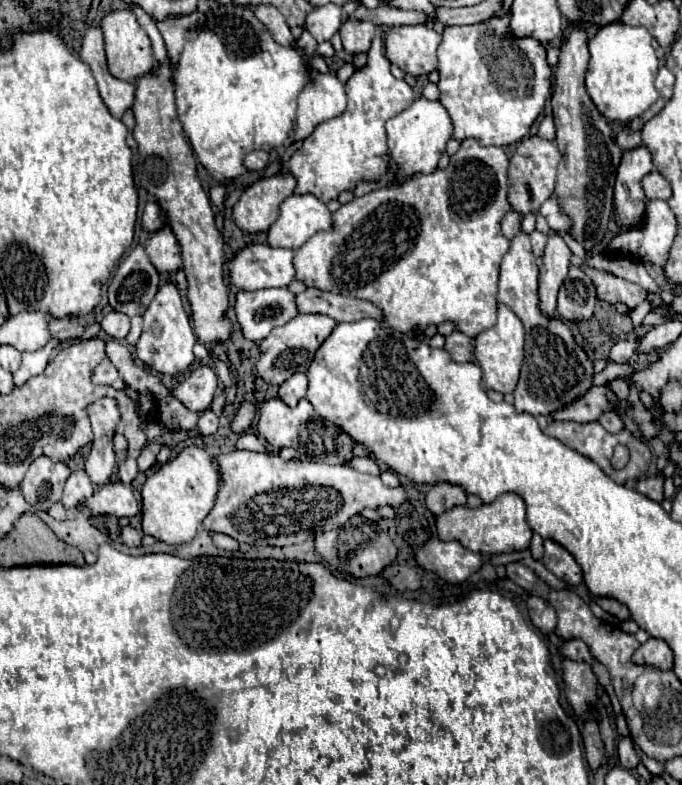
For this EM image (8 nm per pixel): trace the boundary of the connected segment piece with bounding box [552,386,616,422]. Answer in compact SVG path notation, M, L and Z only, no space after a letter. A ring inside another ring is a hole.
M596 386L586 396L576 400L572 406L554 412L554 420L574 420L574 422L598 422L604 412L614 412L616 404L608 400L606 386Z

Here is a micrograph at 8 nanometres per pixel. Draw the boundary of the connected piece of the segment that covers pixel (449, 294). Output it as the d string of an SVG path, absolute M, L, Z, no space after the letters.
M470 138L450 158L450 166L432 174L414 174L404 186L384 186L342 204L332 214L332 228L314 234L294 256L296 280L326 292L370 300L386 314L382 326L402 334L424 332L430 324L452 320L456 330L476 338L496 324L498 274L510 240L500 230L500 220L510 210L506 200L508 158L498 146L482 146Z

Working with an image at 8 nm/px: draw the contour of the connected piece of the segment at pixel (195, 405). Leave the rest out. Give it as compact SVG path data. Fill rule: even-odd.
M198 366L190 374L186 374L180 382L174 384L172 396L178 398L192 412L198 412L210 406L216 388L218 378L214 370L208 366Z

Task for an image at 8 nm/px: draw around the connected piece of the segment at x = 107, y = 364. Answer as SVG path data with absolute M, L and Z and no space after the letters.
M108 358L96 368L96 372L94 372L94 376L92 376L92 382L94 382L94 384L108 384L108 386L114 386L114 388L118 388L118 390L126 390L126 394L128 394L132 400L136 400L136 392L132 392L130 388L124 386L124 380L120 378L118 370L114 368L114 364L112 364Z

